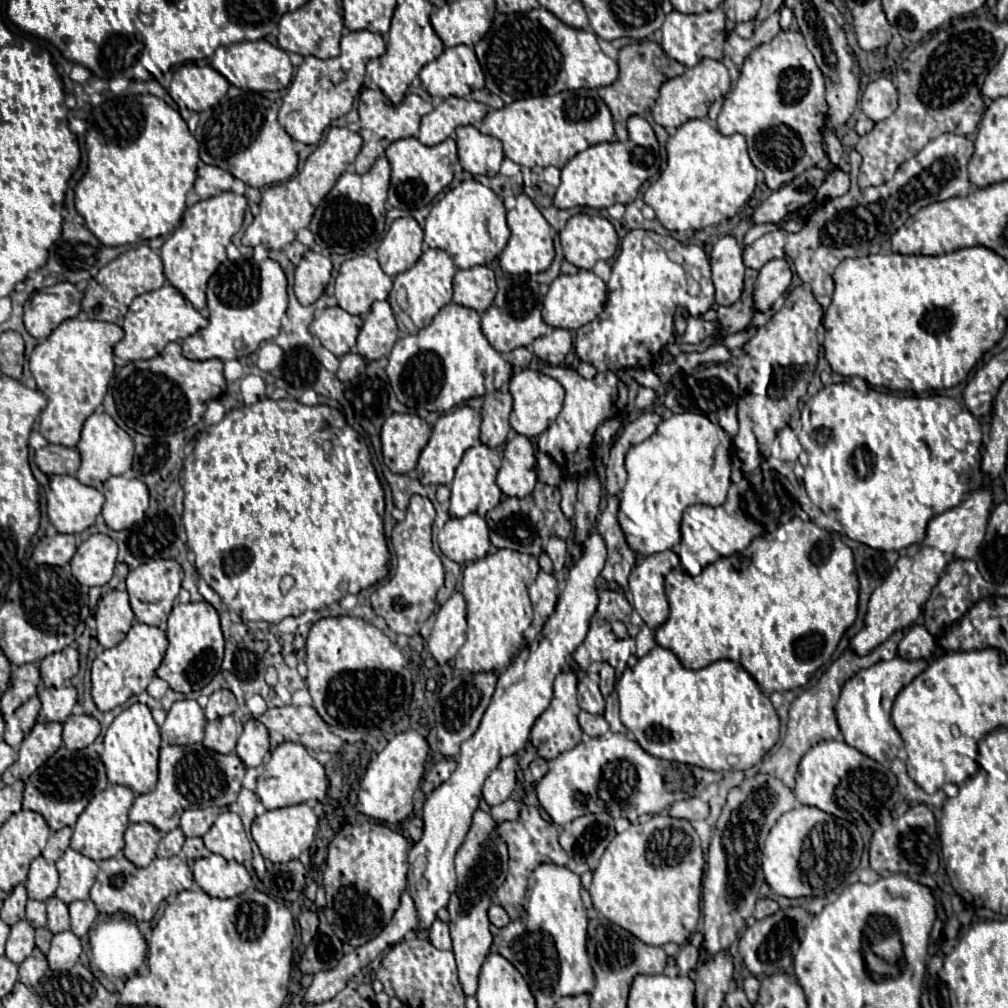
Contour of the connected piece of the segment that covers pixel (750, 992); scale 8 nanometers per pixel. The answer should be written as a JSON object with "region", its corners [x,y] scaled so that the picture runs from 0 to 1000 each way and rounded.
{"region":[[[742,969],[742,971],[738,973],[738,983],[740,983],[744,995],[750,995],[750,991],[752,991],[752,981],[754,981],[754,975],[752,975],[750,969]]]}

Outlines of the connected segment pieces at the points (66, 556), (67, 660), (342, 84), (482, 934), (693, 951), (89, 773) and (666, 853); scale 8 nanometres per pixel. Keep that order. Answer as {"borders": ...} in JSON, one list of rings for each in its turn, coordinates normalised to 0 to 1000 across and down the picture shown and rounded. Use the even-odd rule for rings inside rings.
{"borders":[[[[54,531],[54,533],[42,533],[38,541],[34,543],[32,555],[36,559],[46,559],[46,561],[65,561],[71,551],[75,549],[75,537],[73,531]]],[[[63,642],[40,656],[40,672],[46,682],[60,682],[63,676],[77,668],[77,646],[73,642]]],[[[347,31],[339,37],[337,49],[337,55],[327,59],[315,59],[310,55],[302,57],[300,64],[294,70],[294,76],[290,78],[290,84],[286,86],[286,92],[280,98],[276,120],[282,130],[298,142],[313,144],[319,138],[321,128],[331,118],[343,114],[349,108],[349,102],[361,82],[365,59],[377,57],[383,51],[383,43],[377,33]]],[[[474,803],[470,807],[468,822],[452,848],[452,868],[454,868],[454,882],[446,890],[444,904],[446,904],[446,926],[450,934],[450,947],[454,955],[456,977],[462,987],[470,987],[474,979],[476,959],[486,945],[488,939],[488,926],[484,914],[484,902],[488,898],[488,884],[492,884],[502,868],[504,868],[504,840],[492,828],[494,816],[486,811],[486,807]]],[[[685,936],[679,938],[671,949],[671,957],[675,961],[675,967],[683,967],[692,957],[692,951],[694,951],[694,941]]],[[[60,741],[36,767],[32,767],[24,777],[24,803],[40,807],[48,820],[52,824],[58,824],[62,820],[71,820],[77,813],[77,809],[87,799],[89,791],[95,785],[103,785],[107,779],[103,759],[97,751],[97,747],[91,741],[69,745],[65,741]],[[93,785],[93,787],[89,787]]],[[[653,807],[639,816],[625,818],[619,826],[613,826],[601,840],[593,862],[589,864],[589,874],[585,884],[589,902],[595,904],[603,914],[623,922],[629,930],[643,938],[661,936],[681,936],[681,932],[690,924],[694,912],[694,886],[698,868],[698,846],[694,840],[694,830],[681,813],[665,811],[663,807]]]]}

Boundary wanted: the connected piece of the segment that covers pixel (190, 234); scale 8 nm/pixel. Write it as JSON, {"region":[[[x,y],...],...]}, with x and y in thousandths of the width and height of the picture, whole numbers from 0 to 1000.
{"region":[[[230,189],[192,201],[183,209],[179,225],[159,245],[165,277],[192,303],[194,309],[204,305],[204,279],[224,257],[224,243],[238,229],[244,209],[244,195]]]}

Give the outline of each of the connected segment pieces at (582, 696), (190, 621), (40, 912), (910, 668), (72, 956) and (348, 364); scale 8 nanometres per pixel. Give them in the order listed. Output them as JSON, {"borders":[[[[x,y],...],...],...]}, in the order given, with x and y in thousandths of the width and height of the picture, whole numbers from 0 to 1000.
{"borders":[[[[583,668],[575,678],[573,678],[573,699],[575,703],[597,709],[599,707],[599,691],[593,682],[593,668]]],[[[204,596],[173,600],[167,612],[165,630],[167,630],[167,644],[161,660],[155,666],[157,672],[161,672],[173,686],[179,688],[198,686],[216,668],[222,652],[222,632],[218,626],[218,614],[214,604]]],[[[30,892],[26,898],[26,914],[32,920],[44,920],[46,918],[46,898],[42,894]]],[[[889,650],[883,656],[871,656],[865,662],[851,666],[837,680],[829,699],[829,711],[837,727],[837,733],[843,741],[851,743],[853,747],[865,751],[871,757],[877,757],[879,753],[889,751],[889,745],[898,745],[897,736],[883,714],[885,700],[891,686],[897,680],[901,680],[909,670],[913,670],[921,662],[921,658],[923,658],[921,654],[901,656]]],[[[62,924],[52,930],[46,951],[48,951],[50,961],[63,963],[63,961],[71,961],[71,957],[75,957],[79,945],[81,945],[79,932],[71,924]]],[[[343,350],[337,354],[337,364],[333,368],[333,374],[337,378],[347,378],[353,372],[357,372],[363,366],[363,358],[355,350]]]]}

